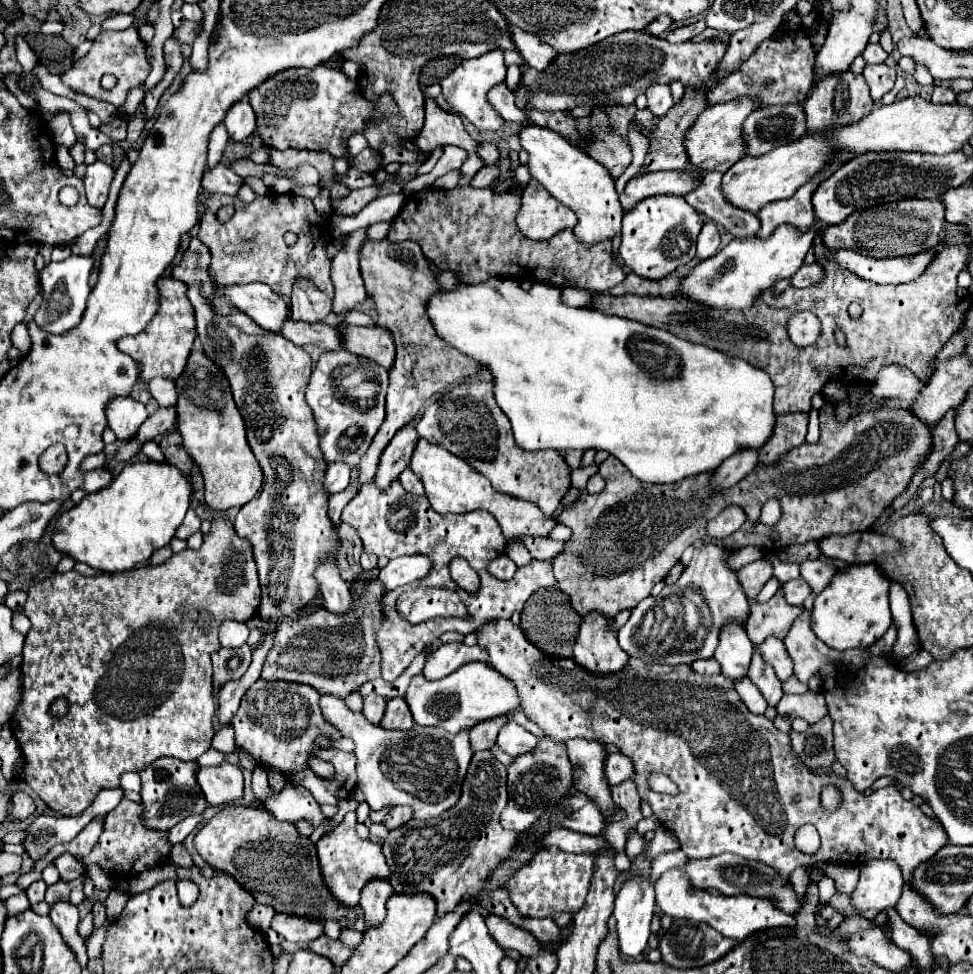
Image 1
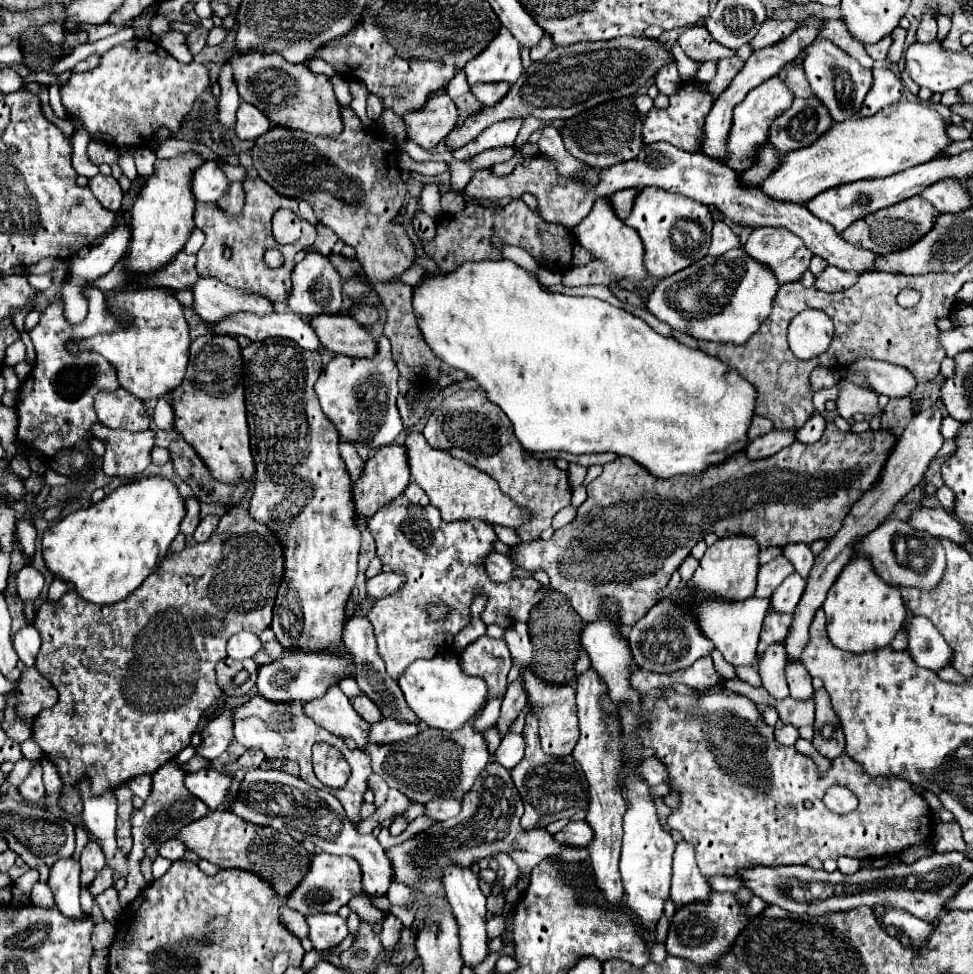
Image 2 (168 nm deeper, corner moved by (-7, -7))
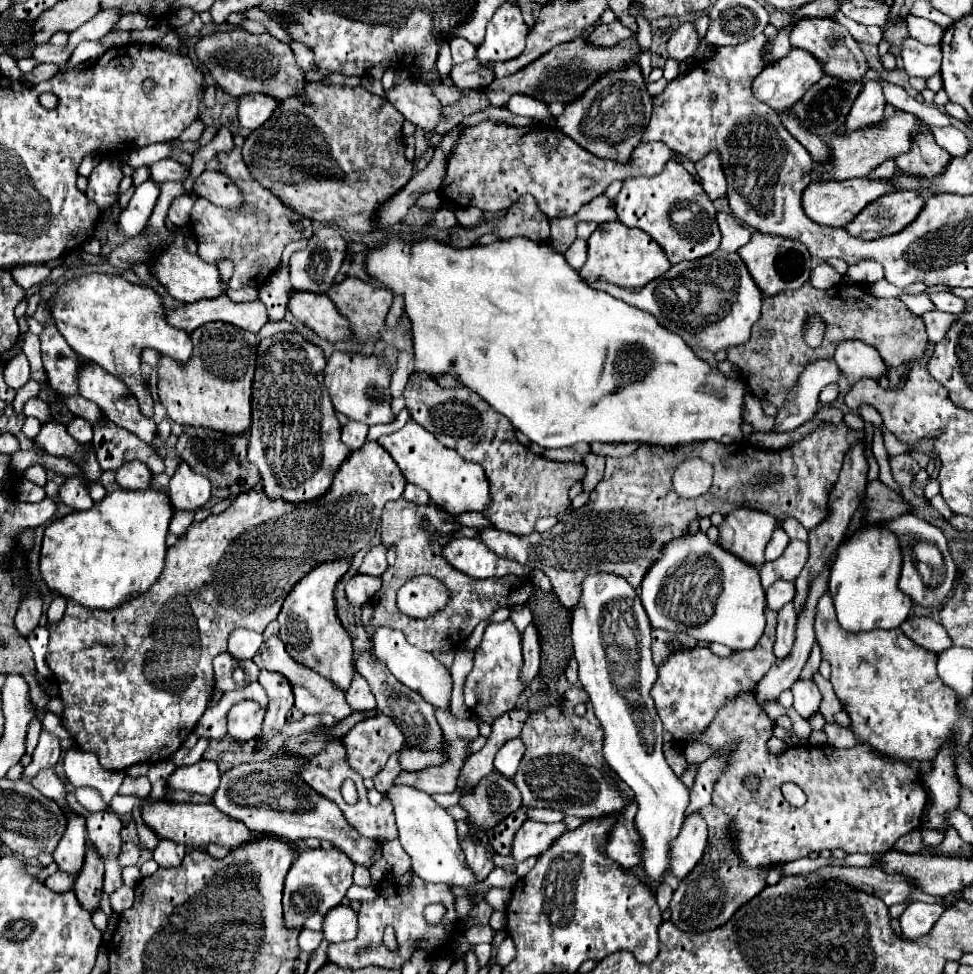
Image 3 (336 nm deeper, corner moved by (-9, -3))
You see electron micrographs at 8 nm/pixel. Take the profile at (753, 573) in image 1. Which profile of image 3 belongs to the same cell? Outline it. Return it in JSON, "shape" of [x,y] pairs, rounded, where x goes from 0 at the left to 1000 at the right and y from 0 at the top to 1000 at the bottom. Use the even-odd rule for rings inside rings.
{"shape":[[[813,554],[811,561],[807,563],[807,567],[799,575],[786,577],[782,581],[784,604],[788,606],[799,595],[815,598],[821,591],[821,587],[825,585],[829,571],[831,571],[831,559],[823,556],[823,554]]]}

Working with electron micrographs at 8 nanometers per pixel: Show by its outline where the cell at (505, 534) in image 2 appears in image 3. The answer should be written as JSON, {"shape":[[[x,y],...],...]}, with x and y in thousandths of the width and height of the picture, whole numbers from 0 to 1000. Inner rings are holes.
{"shape":[[[478,526],[474,530],[466,530],[466,534],[474,540],[482,540],[482,542],[503,542],[505,540],[501,536],[501,532],[496,532],[494,526]]]}

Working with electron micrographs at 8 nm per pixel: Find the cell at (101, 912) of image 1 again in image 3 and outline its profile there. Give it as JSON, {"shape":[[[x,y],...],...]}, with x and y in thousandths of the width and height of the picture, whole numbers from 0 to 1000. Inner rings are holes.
{"shape":[[[89,834],[89,858],[98,871],[98,875],[106,881],[108,885],[108,908],[106,914],[110,918],[116,918],[120,912],[124,912],[124,889],[120,885],[120,879],[124,877],[126,860],[126,844],[120,836],[116,834]]]}

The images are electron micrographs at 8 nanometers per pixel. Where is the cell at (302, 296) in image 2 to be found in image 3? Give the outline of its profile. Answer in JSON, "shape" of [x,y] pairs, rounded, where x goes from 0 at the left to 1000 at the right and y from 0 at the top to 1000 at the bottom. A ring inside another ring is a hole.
{"shape":[[[328,234],[322,238],[322,242],[316,246],[316,253],[311,257],[301,259],[299,269],[297,269],[297,279],[299,279],[299,294],[303,298],[311,300],[324,300],[324,302],[334,302],[342,294],[342,285],[348,279],[353,265],[355,265],[357,248],[353,246],[350,240],[344,240],[342,234]]]}

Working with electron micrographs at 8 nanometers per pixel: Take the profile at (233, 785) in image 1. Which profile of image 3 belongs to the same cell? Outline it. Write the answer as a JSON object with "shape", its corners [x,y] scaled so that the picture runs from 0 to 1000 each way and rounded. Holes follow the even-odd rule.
{"shape":[[[205,780],[196,786],[182,789],[172,799],[172,809],[176,811],[190,811],[190,813],[205,813],[211,817],[219,817],[219,813],[225,807],[227,793],[221,782],[217,780]]]}

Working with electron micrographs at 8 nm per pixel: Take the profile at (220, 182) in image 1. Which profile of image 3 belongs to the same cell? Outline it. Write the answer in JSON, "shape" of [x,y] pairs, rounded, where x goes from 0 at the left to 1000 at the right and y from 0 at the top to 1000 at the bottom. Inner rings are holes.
{"shape":[[[178,162],[153,168],[153,177],[155,177],[155,183],[165,189],[174,185],[190,185],[194,181],[194,172],[190,172],[188,168],[182,168]]]}

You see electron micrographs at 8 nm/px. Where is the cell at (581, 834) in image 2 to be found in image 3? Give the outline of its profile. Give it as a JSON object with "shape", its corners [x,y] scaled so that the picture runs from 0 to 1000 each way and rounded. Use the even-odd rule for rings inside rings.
{"shape":[[[540,842],[538,848],[529,856],[525,877],[529,879],[531,885],[544,879],[556,879],[556,875],[560,875],[581,852],[583,850],[577,844],[558,846],[550,842]]]}

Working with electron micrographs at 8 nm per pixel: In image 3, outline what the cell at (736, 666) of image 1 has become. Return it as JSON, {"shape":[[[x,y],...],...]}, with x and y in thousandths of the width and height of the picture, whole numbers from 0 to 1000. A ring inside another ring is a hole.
{"shape":[[[720,544],[714,548],[706,546],[679,563],[679,571],[661,591],[657,610],[671,645],[683,649],[700,649],[712,653],[718,659],[739,659],[751,667],[768,667],[780,659],[786,645],[786,606],[782,604],[780,583],[762,579],[757,571],[751,571],[751,567],[739,563],[739,559],[731,556],[729,550]]]}

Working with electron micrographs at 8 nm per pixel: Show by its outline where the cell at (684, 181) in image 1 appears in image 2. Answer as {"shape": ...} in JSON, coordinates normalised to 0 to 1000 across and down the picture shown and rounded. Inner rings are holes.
{"shape":[[[646,193],[646,195],[636,195],[636,197],[632,197],[632,199],[628,201],[628,209],[630,209],[630,214],[632,214],[632,218],[634,218],[634,222],[636,222],[638,226],[642,226],[642,224],[646,222],[655,197],[657,197],[657,193],[653,193],[653,195]]]}

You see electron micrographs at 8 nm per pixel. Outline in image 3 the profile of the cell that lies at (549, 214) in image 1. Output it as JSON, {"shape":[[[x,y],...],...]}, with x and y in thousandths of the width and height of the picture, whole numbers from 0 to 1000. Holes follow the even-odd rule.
{"shape":[[[496,123],[494,127],[480,131],[459,164],[459,181],[451,199],[466,214],[490,211],[505,220],[521,218],[533,201],[546,199],[562,224],[589,222],[599,209],[618,201],[630,185],[677,179],[683,168],[694,162],[688,150],[679,146],[665,146],[651,154],[644,168],[634,168],[609,160],[570,131],[572,129],[564,133],[558,127],[527,129],[507,123]]]}

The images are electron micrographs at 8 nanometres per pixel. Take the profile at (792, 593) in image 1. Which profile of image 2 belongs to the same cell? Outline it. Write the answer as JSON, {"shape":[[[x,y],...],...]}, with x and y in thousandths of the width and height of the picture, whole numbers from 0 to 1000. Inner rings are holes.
{"shape":[[[813,589],[792,612],[792,624],[799,628],[815,630],[827,608],[827,595],[821,589]]]}

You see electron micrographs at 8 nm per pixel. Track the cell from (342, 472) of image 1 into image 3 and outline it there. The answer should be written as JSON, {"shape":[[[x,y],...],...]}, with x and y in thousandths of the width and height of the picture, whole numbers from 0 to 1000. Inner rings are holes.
{"shape":[[[359,431],[359,433],[350,439],[350,452],[353,452],[361,462],[367,462],[367,460],[371,460],[371,458],[375,456],[377,441],[379,441],[377,435],[367,435],[365,431]]]}

